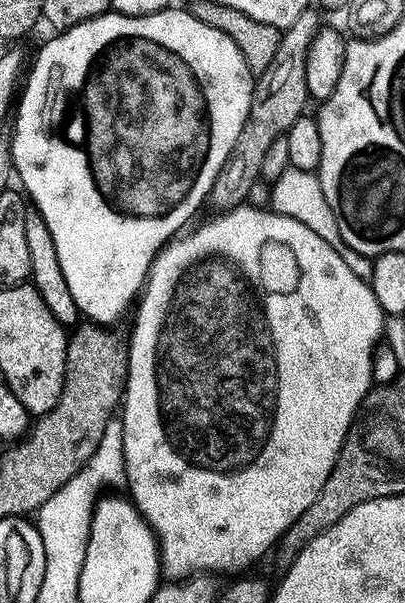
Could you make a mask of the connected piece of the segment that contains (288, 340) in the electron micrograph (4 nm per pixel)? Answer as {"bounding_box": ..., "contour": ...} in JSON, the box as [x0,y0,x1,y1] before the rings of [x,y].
{"bounding_box":[119,204,387,579],"contour":[[[249,204],[234,205],[218,212],[221,213],[218,217],[213,217],[210,221],[203,222],[194,233],[189,233],[190,231],[182,232],[174,237],[173,240],[167,242],[157,252],[157,257],[153,260],[153,266],[149,269],[149,276],[145,278],[143,292],[140,294],[139,300],[135,305],[137,318],[133,321],[133,338],[128,338],[127,341],[129,375],[123,390],[123,408],[119,413],[119,420],[123,427],[123,451],[125,452],[127,489],[131,494],[133,504],[144,515],[145,522],[153,528],[153,533],[157,536],[161,555],[160,568],[163,570],[164,576],[169,579],[184,579],[194,575],[218,575],[217,573],[233,573],[229,575],[237,575],[242,571],[248,570],[245,568],[248,565],[255,564],[268,549],[270,552],[277,542],[280,541],[281,536],[291,527],[291,523],[295,523],[295,519],[299,519],[299,515],[303,511],[307,511],[307,507],[311,507],[311,503],[315,503],[323,483],[327,483],[327,479],[331,475],[335,459],[343,447],[346,435],[349,434],[349,429],[353,425],[353,419],[357,415],[357,410],[361,408],[361,401],[369,394],[370,388],[374,384],[373,354],[382,340],[380,337],[381,332],[385,329],[387,315],[379,307],[379,303],[373,294],[372,285],[363,279],[359,279],[359,275],[354,275],[351,272],[351,267],[347,267],[347,263],[343,263],[339,251],[335,251],[335,247],[330,247],[328,243],[323,243],[323,239],[319,239],[319,235],[315,235],[315,231],[303,227],[303,223],[295,223],[295,219],[287,219],[287,215],[274,213],[272,208],[256,209],[255,206]]]}

